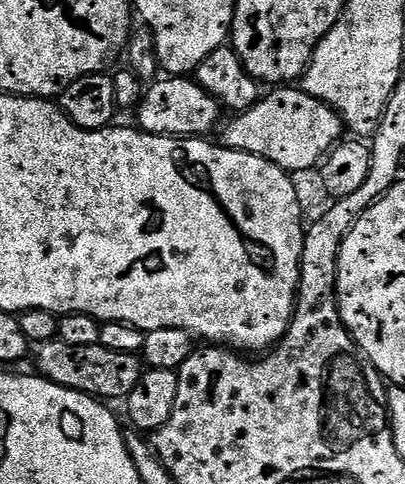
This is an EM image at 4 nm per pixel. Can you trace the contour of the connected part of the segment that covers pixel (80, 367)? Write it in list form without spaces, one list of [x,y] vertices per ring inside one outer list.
[[[58,340],[41,342],[34,347],[34,369],[53,384],[61,384],[70,390],[89,394],[96,400],[107,398],[126,399],[133,392],[141,377],[141,362],[129,352],[113,352],[113,348],[104,346],[74,346]]]

